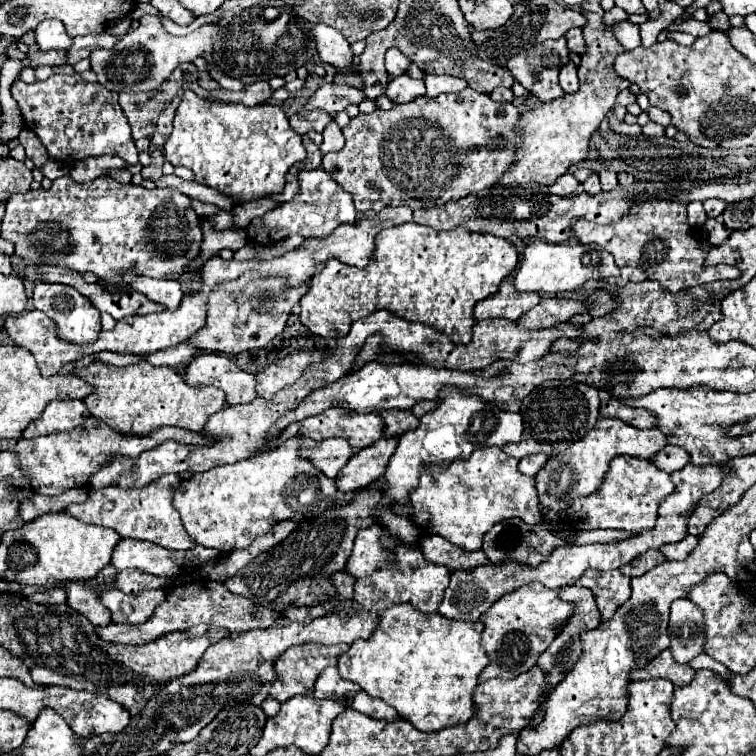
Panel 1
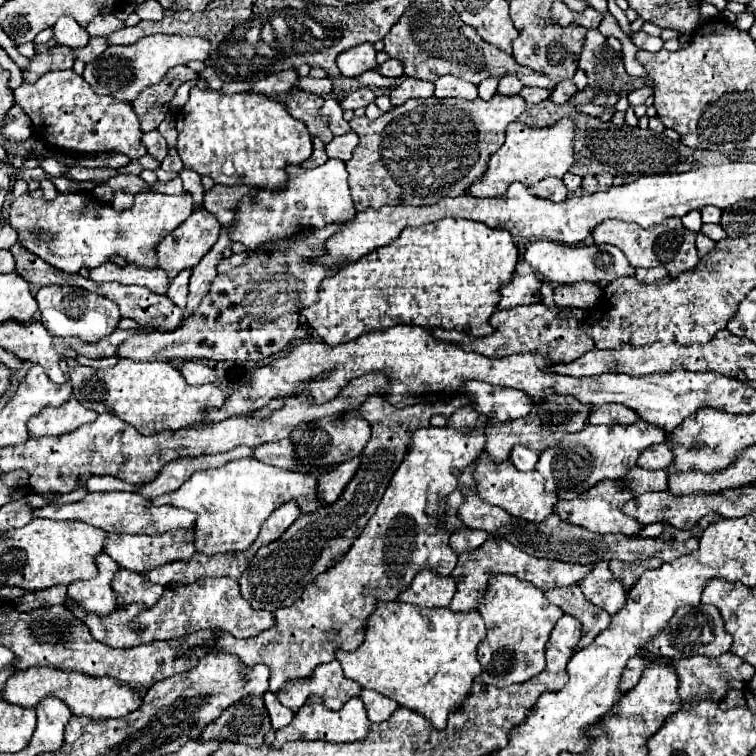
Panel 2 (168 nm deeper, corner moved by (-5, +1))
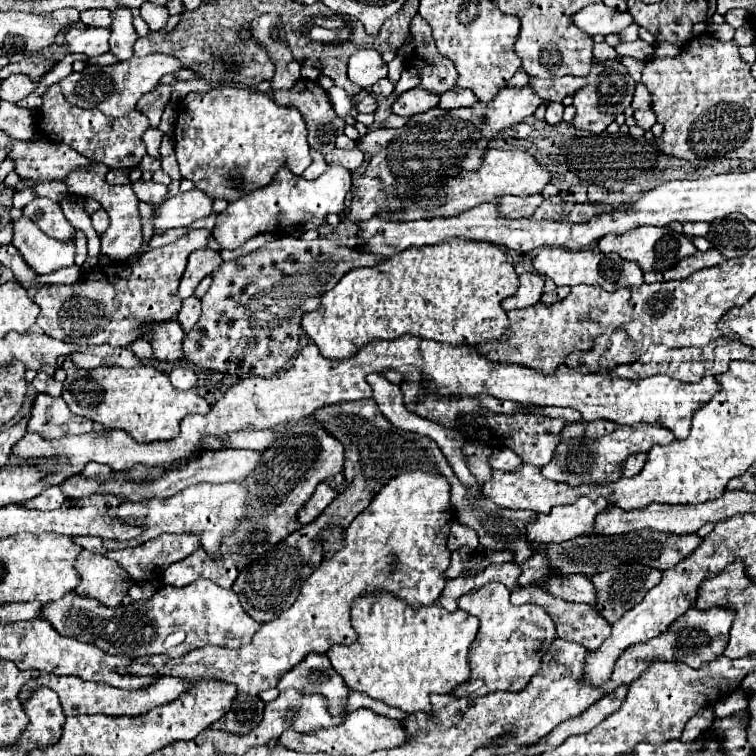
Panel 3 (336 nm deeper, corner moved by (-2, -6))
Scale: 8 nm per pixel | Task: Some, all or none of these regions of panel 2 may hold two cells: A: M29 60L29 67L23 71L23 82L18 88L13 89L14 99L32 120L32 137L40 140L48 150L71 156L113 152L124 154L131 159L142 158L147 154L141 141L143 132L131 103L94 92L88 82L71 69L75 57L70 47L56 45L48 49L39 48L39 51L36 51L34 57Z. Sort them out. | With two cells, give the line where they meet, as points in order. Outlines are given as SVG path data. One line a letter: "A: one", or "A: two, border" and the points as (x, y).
A: two, border (70, 69), (47, 71), (35, 81), (23, 82)

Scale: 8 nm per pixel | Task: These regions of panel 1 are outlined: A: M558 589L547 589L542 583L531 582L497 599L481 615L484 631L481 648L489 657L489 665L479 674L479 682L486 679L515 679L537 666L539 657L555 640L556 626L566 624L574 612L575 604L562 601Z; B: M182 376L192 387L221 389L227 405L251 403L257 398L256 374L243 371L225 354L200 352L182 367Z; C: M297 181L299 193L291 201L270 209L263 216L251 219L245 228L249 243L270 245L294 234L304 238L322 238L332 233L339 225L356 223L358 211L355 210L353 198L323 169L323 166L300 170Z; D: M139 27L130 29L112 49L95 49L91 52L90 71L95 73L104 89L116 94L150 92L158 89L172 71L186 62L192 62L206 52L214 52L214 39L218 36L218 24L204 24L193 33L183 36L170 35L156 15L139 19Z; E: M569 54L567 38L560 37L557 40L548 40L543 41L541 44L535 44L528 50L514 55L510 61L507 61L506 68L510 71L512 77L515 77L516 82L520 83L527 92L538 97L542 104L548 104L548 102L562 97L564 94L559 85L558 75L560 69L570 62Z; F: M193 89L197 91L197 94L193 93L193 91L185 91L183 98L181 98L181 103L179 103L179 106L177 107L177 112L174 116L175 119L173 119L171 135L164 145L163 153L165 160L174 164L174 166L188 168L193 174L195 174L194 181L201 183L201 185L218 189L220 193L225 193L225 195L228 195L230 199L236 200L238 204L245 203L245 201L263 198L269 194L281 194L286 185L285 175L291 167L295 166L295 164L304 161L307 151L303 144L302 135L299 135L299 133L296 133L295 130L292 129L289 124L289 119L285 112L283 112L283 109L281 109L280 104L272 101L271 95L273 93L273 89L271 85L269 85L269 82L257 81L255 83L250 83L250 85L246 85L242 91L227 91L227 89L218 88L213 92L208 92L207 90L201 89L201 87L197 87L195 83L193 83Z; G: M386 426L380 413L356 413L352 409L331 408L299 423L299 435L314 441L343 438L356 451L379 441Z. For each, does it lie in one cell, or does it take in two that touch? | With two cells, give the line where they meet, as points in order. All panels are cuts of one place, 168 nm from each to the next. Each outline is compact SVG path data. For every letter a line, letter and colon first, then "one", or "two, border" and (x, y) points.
A: one
B: one
C: one
D: one
E: one
F: two, border (196, 94), (216, 100), (240, 102), (249, 106), (271, 101)
G: one

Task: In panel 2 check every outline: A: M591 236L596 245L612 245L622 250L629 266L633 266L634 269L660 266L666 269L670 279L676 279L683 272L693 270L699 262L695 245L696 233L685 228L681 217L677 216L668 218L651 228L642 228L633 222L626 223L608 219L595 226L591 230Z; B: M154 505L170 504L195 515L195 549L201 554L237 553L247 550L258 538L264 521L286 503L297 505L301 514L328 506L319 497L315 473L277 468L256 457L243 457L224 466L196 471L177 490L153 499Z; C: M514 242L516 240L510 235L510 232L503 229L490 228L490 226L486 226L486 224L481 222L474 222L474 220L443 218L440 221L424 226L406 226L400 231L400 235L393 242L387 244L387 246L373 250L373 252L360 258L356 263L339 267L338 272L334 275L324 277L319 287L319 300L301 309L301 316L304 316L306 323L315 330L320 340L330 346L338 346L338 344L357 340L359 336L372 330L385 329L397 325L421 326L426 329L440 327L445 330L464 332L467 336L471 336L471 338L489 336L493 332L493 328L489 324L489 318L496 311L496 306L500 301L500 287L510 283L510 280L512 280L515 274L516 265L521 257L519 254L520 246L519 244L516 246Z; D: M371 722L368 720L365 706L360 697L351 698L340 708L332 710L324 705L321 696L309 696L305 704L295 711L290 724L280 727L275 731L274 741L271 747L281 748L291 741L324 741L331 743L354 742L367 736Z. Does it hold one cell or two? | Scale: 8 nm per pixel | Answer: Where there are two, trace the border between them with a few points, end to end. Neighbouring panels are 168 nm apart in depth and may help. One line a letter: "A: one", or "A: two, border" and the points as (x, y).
A: one
B: one
C: one
D: one

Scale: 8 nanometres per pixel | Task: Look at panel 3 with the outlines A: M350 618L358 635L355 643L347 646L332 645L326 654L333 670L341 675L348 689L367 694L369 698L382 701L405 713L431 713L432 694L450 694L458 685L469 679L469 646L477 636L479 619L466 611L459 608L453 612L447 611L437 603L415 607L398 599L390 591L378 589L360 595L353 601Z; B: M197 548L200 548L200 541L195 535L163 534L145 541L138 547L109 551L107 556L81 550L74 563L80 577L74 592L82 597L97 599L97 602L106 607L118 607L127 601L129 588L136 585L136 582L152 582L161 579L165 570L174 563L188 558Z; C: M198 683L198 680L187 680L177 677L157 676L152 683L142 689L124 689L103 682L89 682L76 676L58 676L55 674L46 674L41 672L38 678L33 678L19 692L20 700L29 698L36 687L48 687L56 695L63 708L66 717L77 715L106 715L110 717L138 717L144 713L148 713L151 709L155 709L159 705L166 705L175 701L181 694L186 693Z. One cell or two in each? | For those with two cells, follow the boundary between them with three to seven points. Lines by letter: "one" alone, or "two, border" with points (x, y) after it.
A: one
B: two, border (105, 556), (118, 563), (136, 581)
C: one

